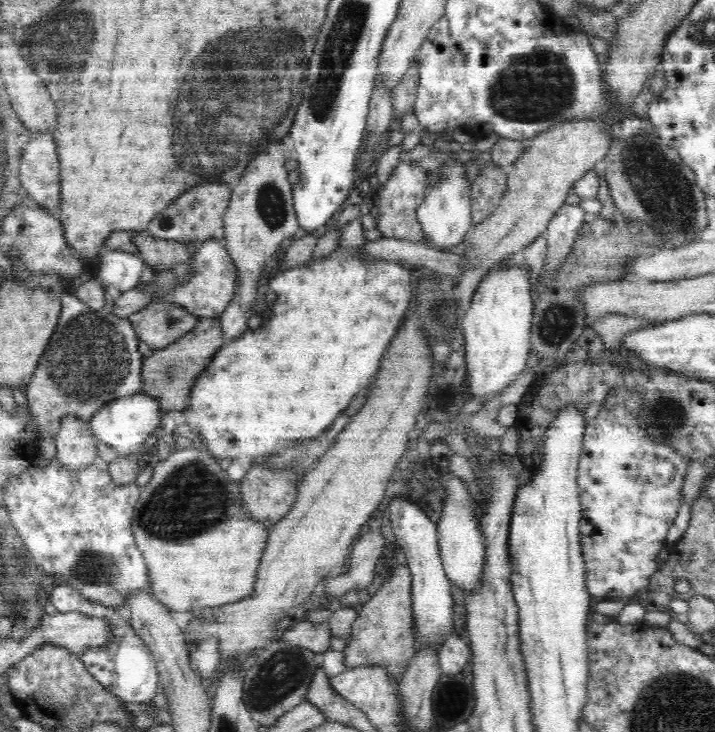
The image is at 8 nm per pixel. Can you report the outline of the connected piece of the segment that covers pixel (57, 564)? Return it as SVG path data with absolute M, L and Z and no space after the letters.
M98 455L81 469L70 469L60 459L52 460L52 464L40 472L38 468L25 468L17 475L10 475L1 488L4 489L4 504L11 524L36 563L38 571L42 570L46 572L46 576L62 580L68 587L76 589L85 601L108 606L109 609L128 606L131 595L140 593L141 590L151 594L148 564L142 558L143 554L138 552L130 530L130 516L142 489L134 483L113 483L108 464Z

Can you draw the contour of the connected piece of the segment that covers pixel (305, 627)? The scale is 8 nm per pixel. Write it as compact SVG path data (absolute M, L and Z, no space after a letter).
M301 614L301 619L283 634L280 641L303 647L319 655L330 650L333 636L332 628L327 622L310 622Z

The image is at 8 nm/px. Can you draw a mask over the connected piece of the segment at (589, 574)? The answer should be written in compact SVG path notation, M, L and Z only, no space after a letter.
M616 388L601 404L598 415L586 426L583 453L578 465L577 483L581 502L580 544L585 564L585 587L596 598L616 599L633 596L651 584L650 576L658 570L656 554L666 544L666 534L676 518L686 462L667 442L652 440L640 428L637 414L641 398L629 388Z

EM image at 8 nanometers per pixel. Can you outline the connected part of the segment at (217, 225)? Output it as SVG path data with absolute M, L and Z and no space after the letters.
M202 181L194 184L192 190L186 190L178 195L176 200L164 208L166 212L160 212L156 216L147 232L154 238L160 240L175 240L182 244L200 245L208 238L224 239L224 214L228 208L228 202L231 198L230 185L223 181Z

